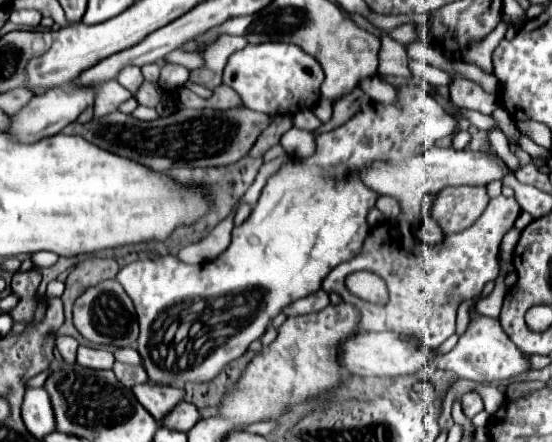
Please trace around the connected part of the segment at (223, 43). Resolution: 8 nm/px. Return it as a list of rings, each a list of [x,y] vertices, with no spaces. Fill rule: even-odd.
[[[223,34],[219,36],[217,42],[213,42],[207,52],[203,52],[203,58],[205,58],[205,66],[211,66],[213,74],[219,74],[221,78],[221,72],[225,68],[225,62],[227,58],[235,52],[235,50],[241,50],[243,46],[247,46],[249,42],[245,38],[239,38],[239,36],[229,36],[229,34]]]

